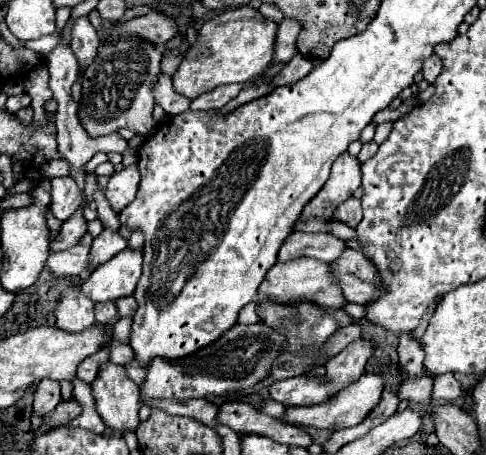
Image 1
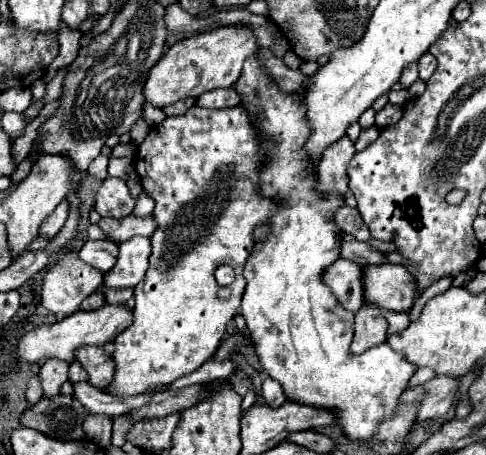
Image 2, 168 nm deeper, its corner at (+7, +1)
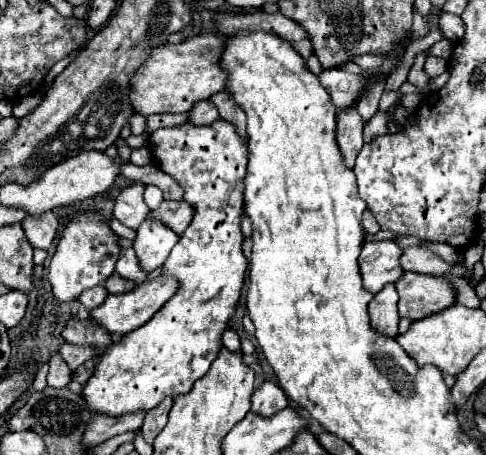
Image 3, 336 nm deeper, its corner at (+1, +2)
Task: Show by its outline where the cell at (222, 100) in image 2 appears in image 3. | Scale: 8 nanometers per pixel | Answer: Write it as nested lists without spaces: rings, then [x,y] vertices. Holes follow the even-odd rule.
[[[218,92],[218,94],[214,94],[210,100],[212,100],[212,104],[218,108],[222,120],[226,120],[226,122],[242,122],[242,132],[238,130],[238,134],[242,136],[242,140],[246,140],[246,116],[244,116],[244,112],[234,104],[232,96],[230,96],[228,92]]]

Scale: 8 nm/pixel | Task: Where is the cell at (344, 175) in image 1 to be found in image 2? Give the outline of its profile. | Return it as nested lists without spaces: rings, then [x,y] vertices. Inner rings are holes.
[[[342,137],[334,145],[330,145],[320,163],[318,163],[318,175],[316,175],[316,193],[322,197],[330,195],[346,195],[348,191],[348,175],[346,165],[354,157],[356,149],[354,143],[348,137]]]

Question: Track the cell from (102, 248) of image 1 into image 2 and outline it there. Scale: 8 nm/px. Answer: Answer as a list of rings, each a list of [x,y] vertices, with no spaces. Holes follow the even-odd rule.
[[[128,215],[124,219],[100,219],[98,221],[98,227],[104,231],[106,239],[114,241],[114,243],[122,243],[122,241],[128,241],[136,235],[152,235],[152,231],[156,229],[156,221],[154,217],[146,217],[146,219],[140,219],[140,217],[134,217],[134,215]]]

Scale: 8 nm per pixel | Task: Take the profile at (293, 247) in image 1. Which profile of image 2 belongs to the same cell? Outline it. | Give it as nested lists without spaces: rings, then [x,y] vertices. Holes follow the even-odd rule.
[[[342,241],[340,243],[340,257],[344,259],[352,259],[360,265],[368,265],[368,263],[384,263],[384,257],[380,251],[374,251],[372,247],[368,247],[368,243],[362,241]]]

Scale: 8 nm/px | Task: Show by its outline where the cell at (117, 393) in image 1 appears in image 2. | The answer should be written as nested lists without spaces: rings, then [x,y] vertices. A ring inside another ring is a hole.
[[[84,347],[76,353],[76,359],[88,373],[88,383],[106,391],[114,379],[114,359],[100,347]]]

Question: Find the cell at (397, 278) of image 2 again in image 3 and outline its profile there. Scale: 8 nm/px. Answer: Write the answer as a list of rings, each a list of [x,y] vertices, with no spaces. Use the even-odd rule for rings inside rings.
[[[406,272],[396,282],[396,290],[400,294],[400,316],[410,320],[432,316],[450,308],[450,304],[456,302],[456,290],[446,278]]]

